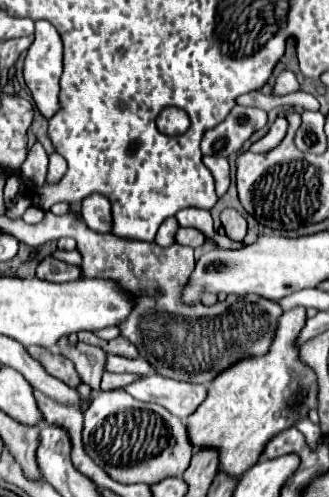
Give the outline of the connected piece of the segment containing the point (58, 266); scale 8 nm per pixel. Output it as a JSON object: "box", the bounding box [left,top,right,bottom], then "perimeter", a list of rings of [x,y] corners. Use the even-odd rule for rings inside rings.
{"box":[36,257,82,281],"perimeter":[[[46,257],[38,265],[36,271],[38,279],[48,279],[48,281],[74,281],[82,277],[82,267],[80,265],[68,265],[56,257]]]}

